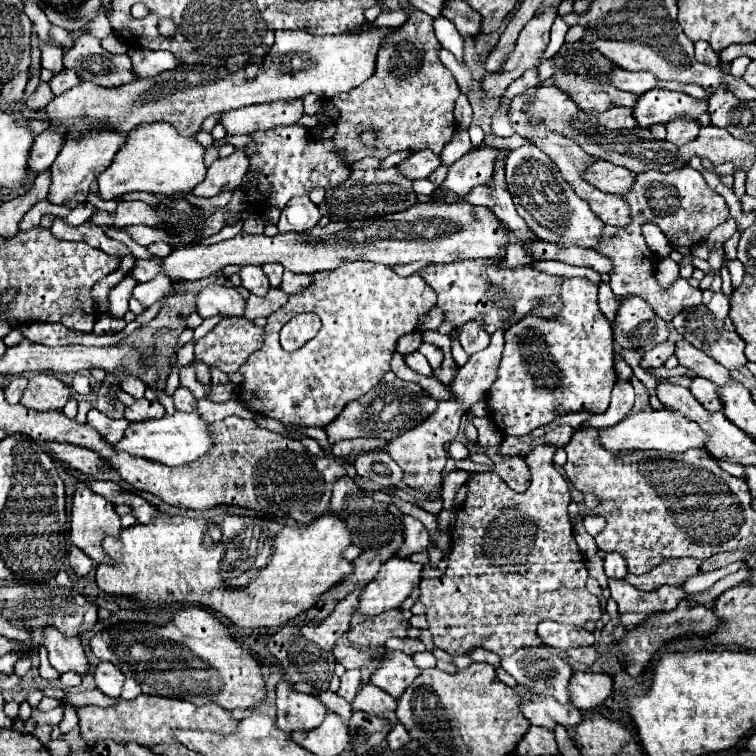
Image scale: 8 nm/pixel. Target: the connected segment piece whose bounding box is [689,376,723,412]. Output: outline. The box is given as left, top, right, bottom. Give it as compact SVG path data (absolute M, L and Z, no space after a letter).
M693 378L691 380L691 386L689 386L689 392L707 408L707 410L721 410L721 400L717 396L717 386L713 386L713 382L705 380L705 378Z

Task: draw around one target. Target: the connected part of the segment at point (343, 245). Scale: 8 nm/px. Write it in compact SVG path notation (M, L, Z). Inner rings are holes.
M431 200L427 204L415 204L405 212L387 214L381 218L367 218L367 220L353 220L353 222L329 222L325 228L313 226L311 230L305 230L305 232L287 232L287 234L277 234L273 238L265 234L241 232L231 240L223 240L211 246L177 248L165 258L163 264L157 264L153 260L137 260L135 268L131 270L131 276L137 282L147 282L155 278L157 272L163 272L171 280L201 280L201 278L219 274L221 268L227 264L263 266L265 262L279 262L283 264L285 270L299 272L299 274L333 270L341 266L341 262L355 262L355 260L371 260L371 262L381 262L381 264L409 264L417 260L429 260L435 264L449 264L449 262L457 262L463 258L497 258L501 252L507 252L507 246L509 246L509 230L505 230L503 224L497 220L497 216L491 210L487 210L485 206L469 206L463 200L453 202L453 204Z

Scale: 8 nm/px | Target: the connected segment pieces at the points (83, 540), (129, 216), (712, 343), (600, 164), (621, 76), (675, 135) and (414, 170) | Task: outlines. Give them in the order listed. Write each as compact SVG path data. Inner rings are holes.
M77 484L71 504L71 542L81 548L91 560L95 560L95 564L101 564L109 562L107 554L101 548L101 540L107 534L117 536L119 532L121 522L115 506L85 484Z
M119 202L115 214L109 212L95 212L91 220L99 226L127 226L127 224L147 224L155 226L157 216L153 210L143 202Z
M701 304L693 310L681 310L681 314L677 314L671 322L687 342L703 350L721 366L733 370L747 364L743 354L745 342L741 344L739 334L725 332L723 322L717 320L707 306L703 308Z
M595 160L589 170L585 170L585 180L599 188L601 192L613 192L613 194L625 194L633 180L635 174L629 170L621 170L621 166L605 162L605 160Z
M623 68L613 70L613 80L611 82L619 90L627 90L627 92L633 92L637 96L641 96L647 90L657 88L657 84L659 84L655 74L649 74L649 72L629 72L629 70L623 70Z
M677 118L667 124L667 140L673 142L675 146L681 146L685 142L691 142L697 138L699 124L693 118Z
M419 150L413 152L407 160L399 162L397 168L401 170L401 174L405 174L405 178L415 180L415 178L427 178L439 164L441 160L437 154L433 154L431 150Z

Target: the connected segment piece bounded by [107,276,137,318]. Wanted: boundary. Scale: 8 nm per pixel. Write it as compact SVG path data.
M127 276L125 280L121 280L115 288L111 288L111 294L109 294L109 314L113 318L123 318L127 312L129 312L129 298L131 298L131 292L135 288L137 282L133 282L131 276Z

